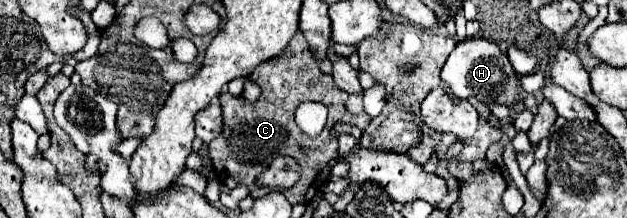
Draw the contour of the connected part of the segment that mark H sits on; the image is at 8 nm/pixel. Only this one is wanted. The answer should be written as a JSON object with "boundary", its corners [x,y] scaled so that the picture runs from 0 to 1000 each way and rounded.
{"boundary":[[[761,170],[729,197],[707,298],[703,362],[729,454],[761,445],[767,472],[774,472],[774,454],[793,454],[799,482],[821,482],[831,445],[828,344],[818,326],[809,252],[789,197]]]}

